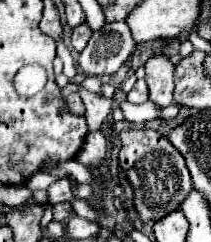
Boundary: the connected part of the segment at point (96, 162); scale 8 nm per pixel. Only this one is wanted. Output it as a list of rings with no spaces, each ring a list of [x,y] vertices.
[[[102,129],[88,133],[84,147],[76,155],[76,159],[86,167],[100,167],[106,157],[106,147],[108,147],[108,141],[106,141],[106,135]]]

